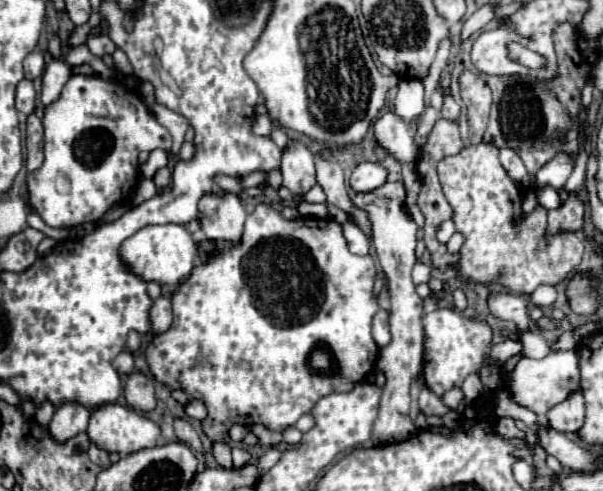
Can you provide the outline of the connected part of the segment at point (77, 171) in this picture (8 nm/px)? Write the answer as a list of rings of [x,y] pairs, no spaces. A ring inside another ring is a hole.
[[[72,74],[66,82],[60,98],[44,108],[44,164],[30,172],[26,190],[32,208],[52,228],[72,228],[84,222],[100,220],[114,204],[124,202],[138,184],[138,154],[148,150],[170,150],[170,132],[158,124],[148,106],[136,92],[126,90],[116,80],[104,80],[100,76]]]

